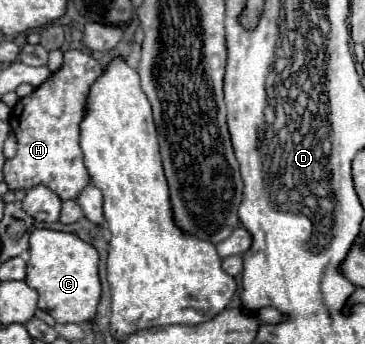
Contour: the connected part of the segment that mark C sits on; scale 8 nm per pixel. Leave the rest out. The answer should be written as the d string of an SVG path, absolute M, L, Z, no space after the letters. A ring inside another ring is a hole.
M33 230L29 238L29 262L25 282L39 292L39 308L49 312L59 324L89 322L95 316L101 296L101 282L97 274L99 254L83 242L77 234L57 230Z

